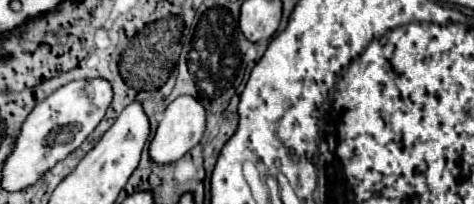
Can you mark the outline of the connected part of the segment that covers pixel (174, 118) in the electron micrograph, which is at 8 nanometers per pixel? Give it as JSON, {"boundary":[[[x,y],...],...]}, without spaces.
{"boundary":[[[194,96],[176,98],[164,112],[156,136],[150,144],[150,156],[158,164],[180,160],[194,148],[206,130],[206,108]]]}

